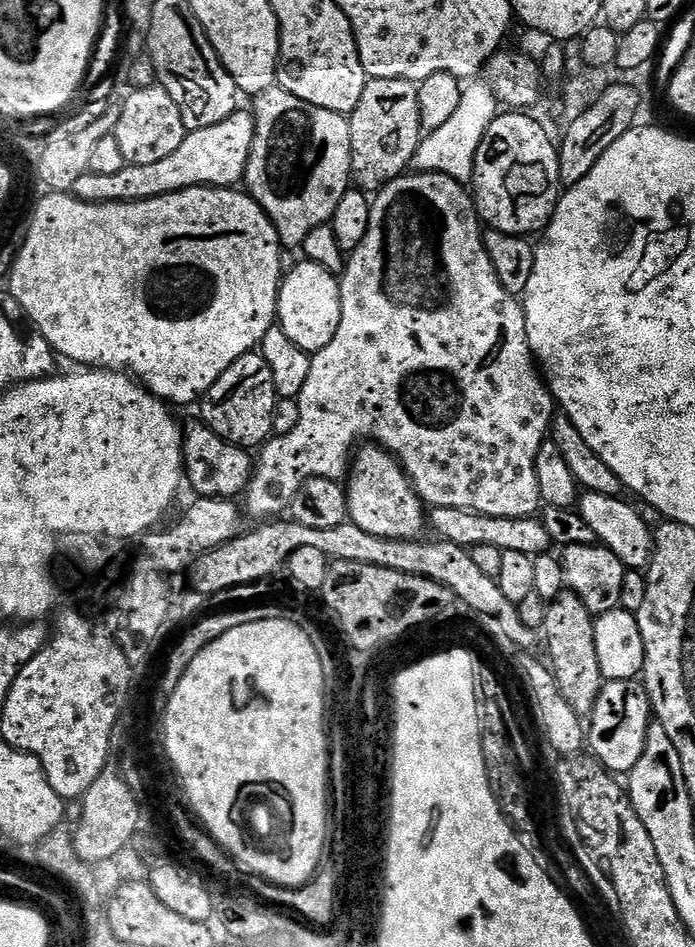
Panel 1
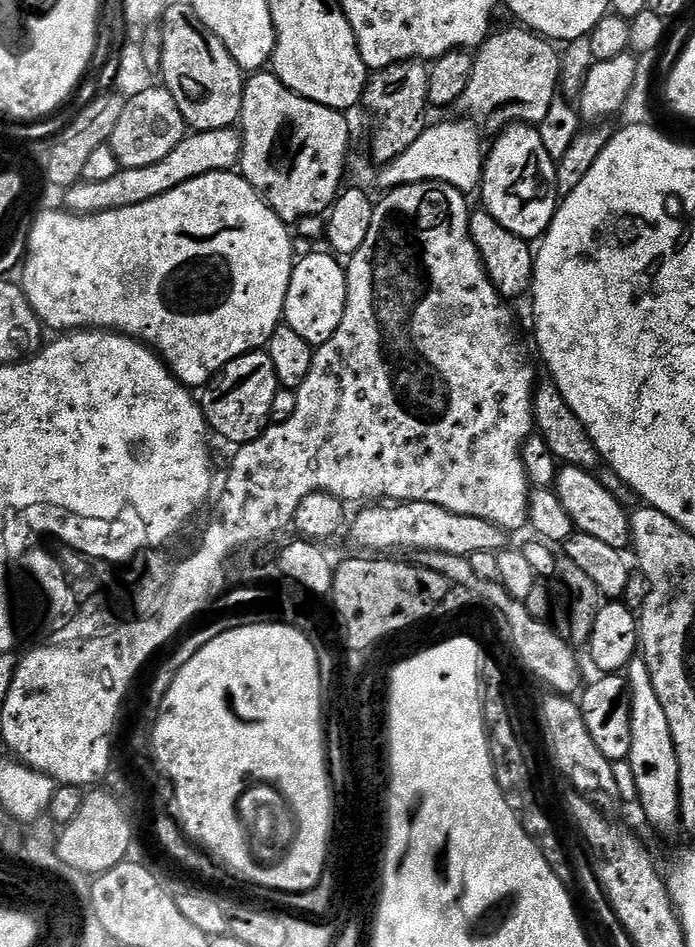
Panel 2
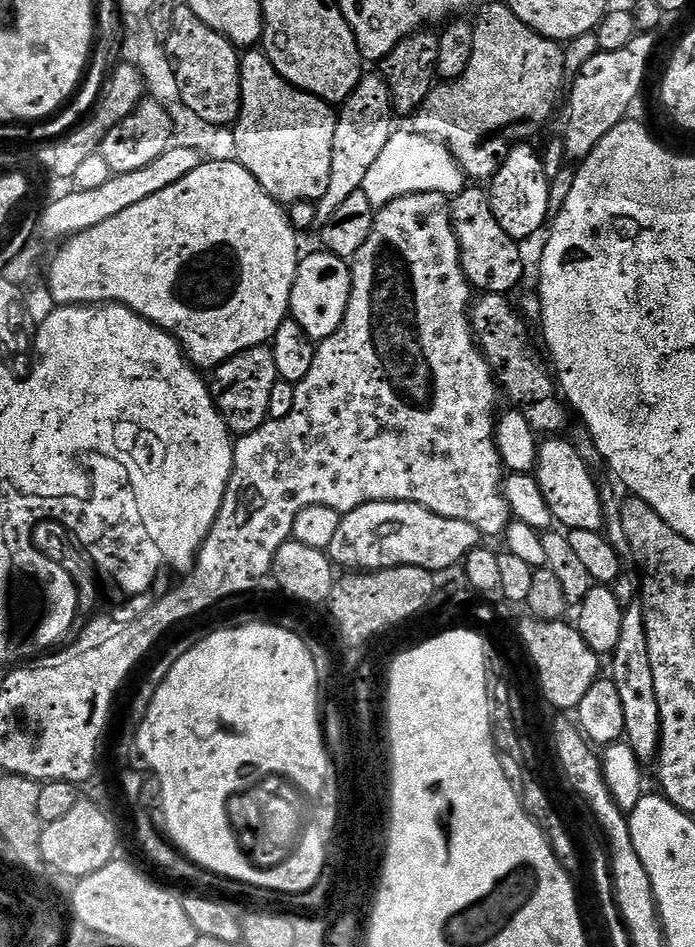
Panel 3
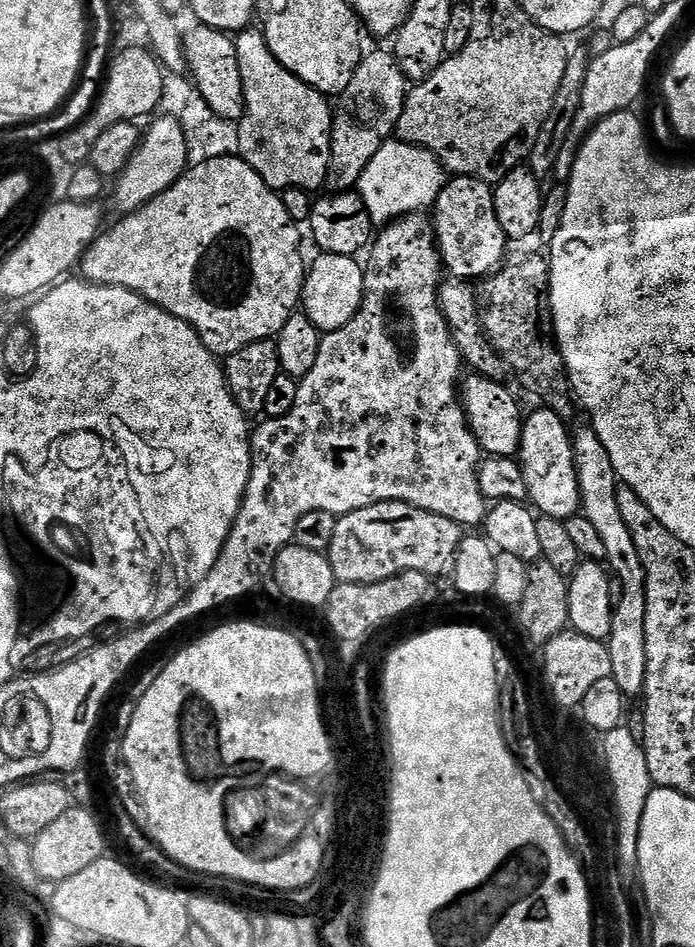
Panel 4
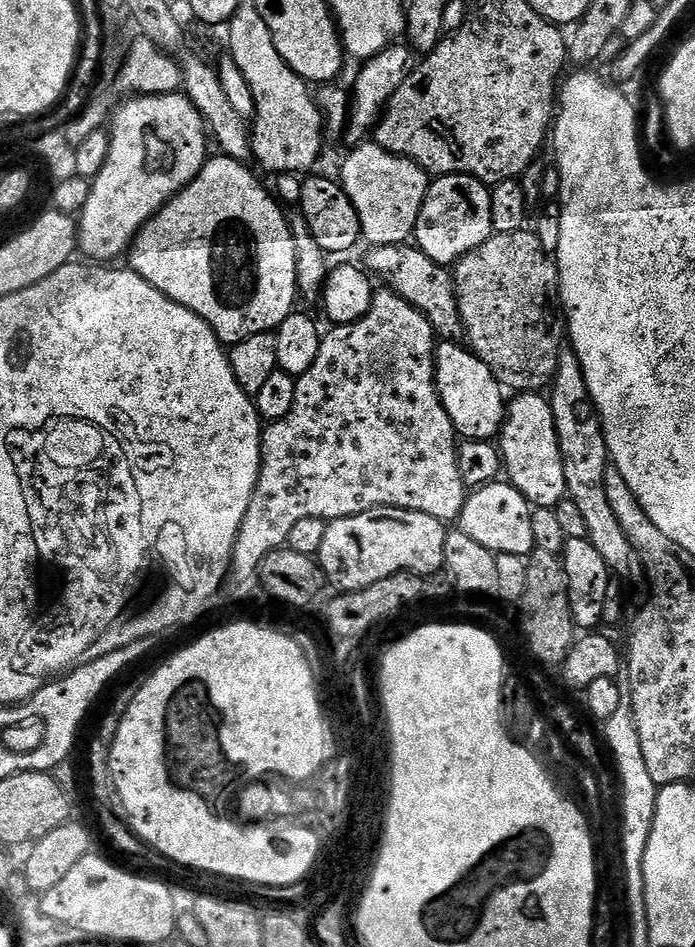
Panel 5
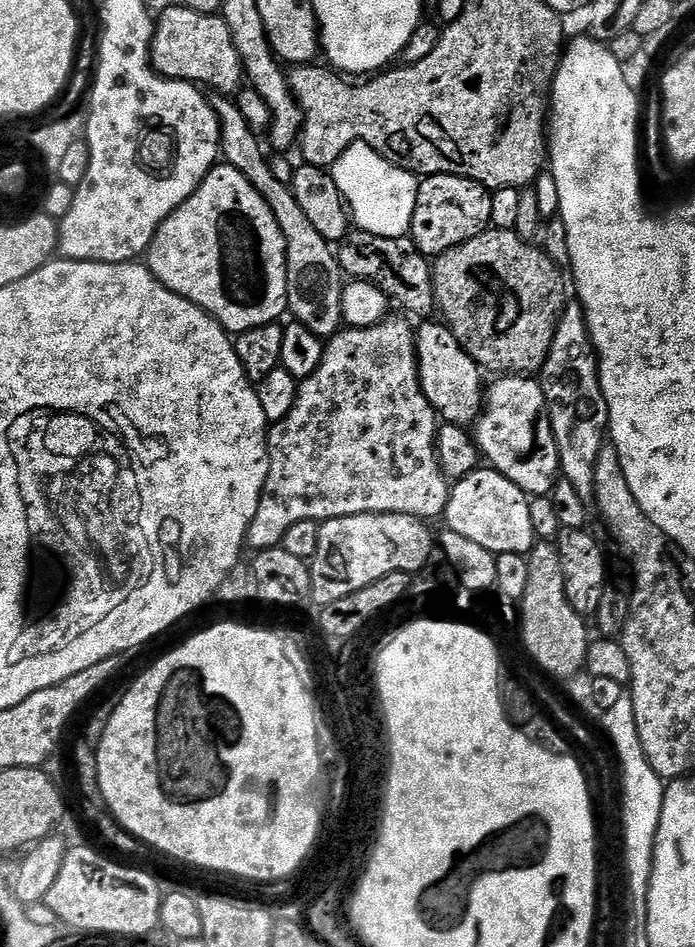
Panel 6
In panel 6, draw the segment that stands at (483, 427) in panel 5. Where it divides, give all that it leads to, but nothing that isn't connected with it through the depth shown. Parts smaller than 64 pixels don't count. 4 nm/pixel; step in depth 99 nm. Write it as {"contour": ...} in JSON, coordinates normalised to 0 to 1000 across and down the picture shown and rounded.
{"contour":[[[610,340],[606,346],[597,347],[599,385],[604,396],[604,411],[627,434],[635,445],[663,450],[683,449],[685,440],[696,426],[699,401],[695,401],[694,390],[671,370],[662,366],[659,357],[645,346],[643,342]]]}

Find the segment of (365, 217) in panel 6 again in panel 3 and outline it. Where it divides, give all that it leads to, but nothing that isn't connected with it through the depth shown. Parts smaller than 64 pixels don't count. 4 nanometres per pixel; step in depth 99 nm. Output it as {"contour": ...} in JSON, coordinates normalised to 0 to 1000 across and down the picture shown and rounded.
{"contour":[[[570,137],[551,155],[550,163],[540,168],[538,175],[529,178],[521,201],[527,209],[532,209],[537,220],[545,222],[563,211],[603,203],[629,203],[653,209],[668,197],[668,181],[662,178],[662,172],[650,166],[645,153],[591,137]]]}

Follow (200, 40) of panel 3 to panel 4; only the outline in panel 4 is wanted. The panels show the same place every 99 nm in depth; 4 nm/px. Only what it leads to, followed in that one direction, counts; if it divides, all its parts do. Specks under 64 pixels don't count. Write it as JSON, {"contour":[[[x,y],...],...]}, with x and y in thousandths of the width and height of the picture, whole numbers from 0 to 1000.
{"contour":[[[283,24],[281,29],[263,35],[273,84],[311,124],[344,128],[351,121],[351,96],[348,78],[342,78],[340,43],[329,35],[317,34],[312,30],[298,30],[289,24]]]}

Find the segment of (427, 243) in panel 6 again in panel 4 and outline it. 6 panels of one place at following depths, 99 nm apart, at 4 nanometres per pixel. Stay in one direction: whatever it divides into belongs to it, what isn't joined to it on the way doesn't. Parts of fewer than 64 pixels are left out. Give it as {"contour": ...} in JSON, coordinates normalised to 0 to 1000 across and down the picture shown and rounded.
{"contour":[[[652,185],[630,205],[619,231],[627,243],[627,261],[646,293],[685,298],[706,291],[725,278],[734,254],[717,234],[714,208],[704,191]]]}

